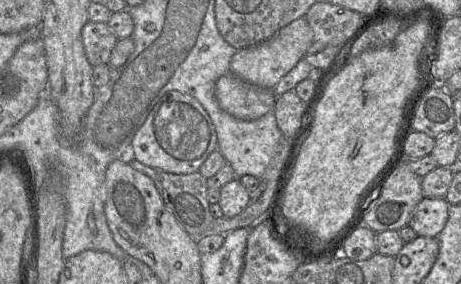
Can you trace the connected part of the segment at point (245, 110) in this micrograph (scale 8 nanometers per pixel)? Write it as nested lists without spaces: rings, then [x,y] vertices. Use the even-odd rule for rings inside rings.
[[[232,73],[216,81],[215,96],[222,110],[245,121],[259,119],[274,110],[277,100],[272,89],[248,83]]]

